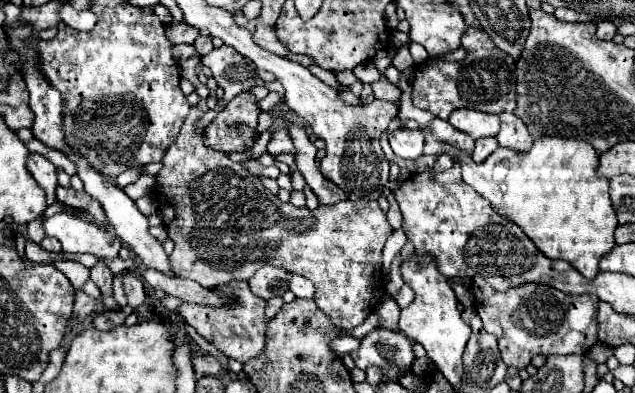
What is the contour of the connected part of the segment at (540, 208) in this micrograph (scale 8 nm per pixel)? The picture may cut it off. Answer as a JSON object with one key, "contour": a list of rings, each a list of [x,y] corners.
{"contour":[[[428,133],[424,153],[458,155],[462,177],[470,187],[488,199],[500,215],[520,225],[542,253],[550,259],[568,261],[586,279],[596,277],[598,261],[616,247],[614,229],[618,227],[618,221],[608,197],[608,179],[598,175],[600,153],[584,141],[538,137],[532,149],[524,153],[498,147],[492,157],[476,165],[470,161],[468,153],[452,149]]]}

